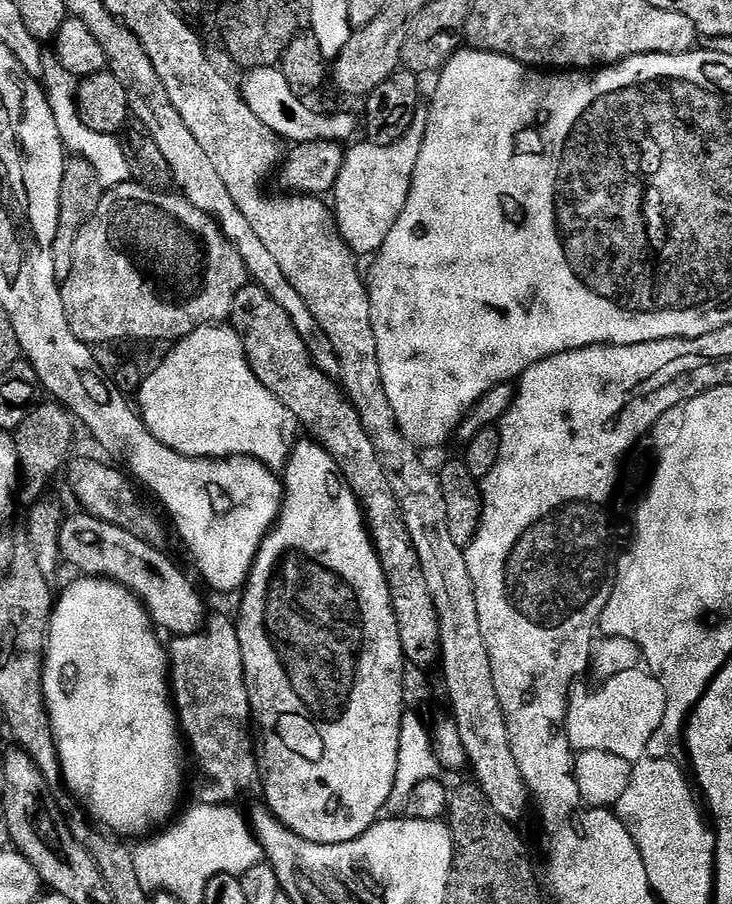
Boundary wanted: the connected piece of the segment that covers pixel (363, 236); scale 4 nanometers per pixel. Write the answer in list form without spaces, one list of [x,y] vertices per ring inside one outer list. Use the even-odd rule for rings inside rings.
[[[361,142],[347,149],[342,174],[338,174],[334,189],[334,211],[340,237],[357,257],[371,257],[379,253],[394,222],[406,206],[406,198],[412,189],[414,166],[420,153],[419,143],[408,143],[397,142],[379,148],[376,144]]]

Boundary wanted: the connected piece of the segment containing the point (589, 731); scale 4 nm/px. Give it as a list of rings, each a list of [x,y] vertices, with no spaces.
[[[637,666],[629,672],[609,675],[604,681],[604,689],[596,692],[579,708],[576,702],[569,703],[566,726],[571,726],[572,750],[583,753],[578,739],[580,736],[594,736],[594,743],[589,750],[602,750],[606,754],[616,754],[618,758],[629,762],[645,759],[647,749],[652,743],[652,736],[658,733],[663,716],[663,698],[659,680],[652,673]]]

